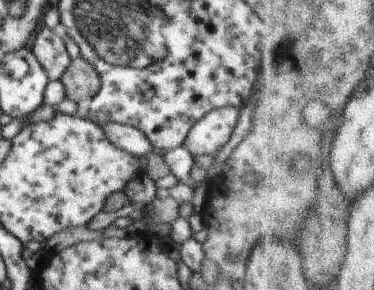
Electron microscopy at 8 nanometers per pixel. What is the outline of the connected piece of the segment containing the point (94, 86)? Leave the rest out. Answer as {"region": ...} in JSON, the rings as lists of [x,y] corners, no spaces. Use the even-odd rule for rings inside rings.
{"region":[[[81,55],[71,60],[59,80],[65,87],[66,98],[76,103],[80,103],[82,99],[92,99],[101,88],[98,72]]]}

